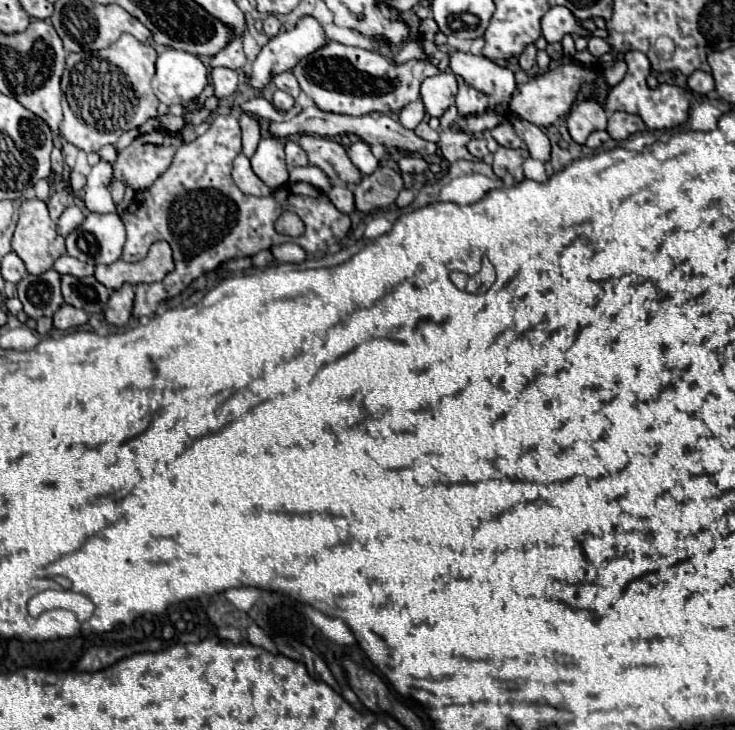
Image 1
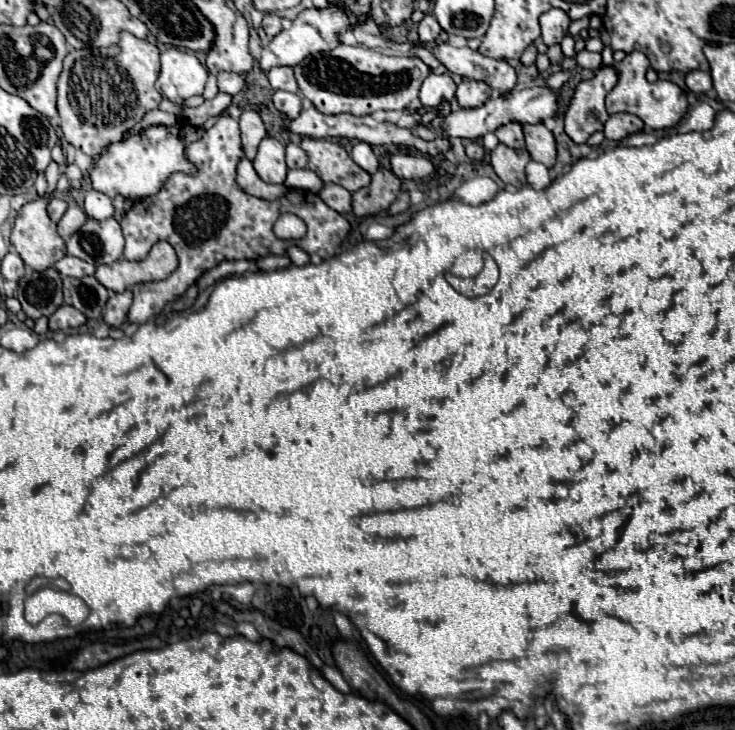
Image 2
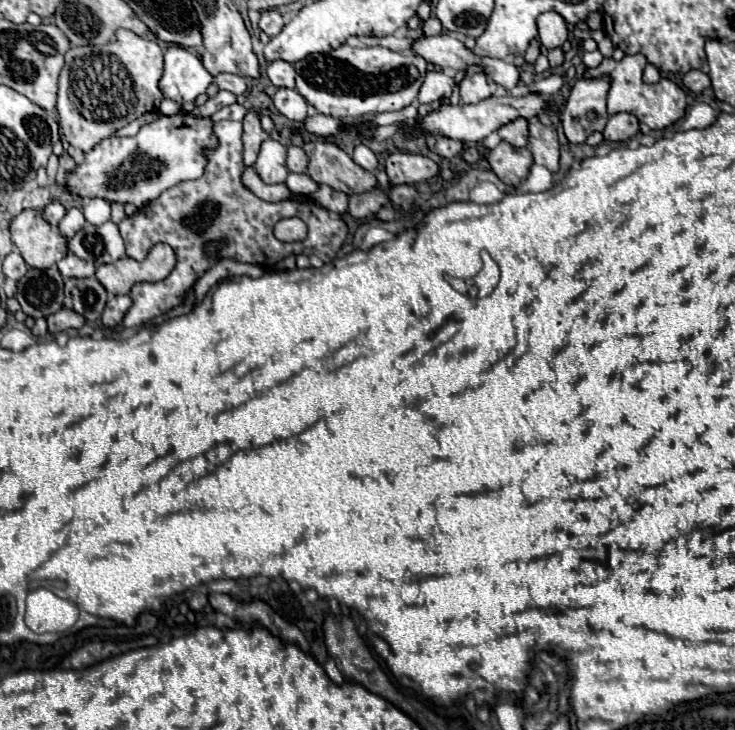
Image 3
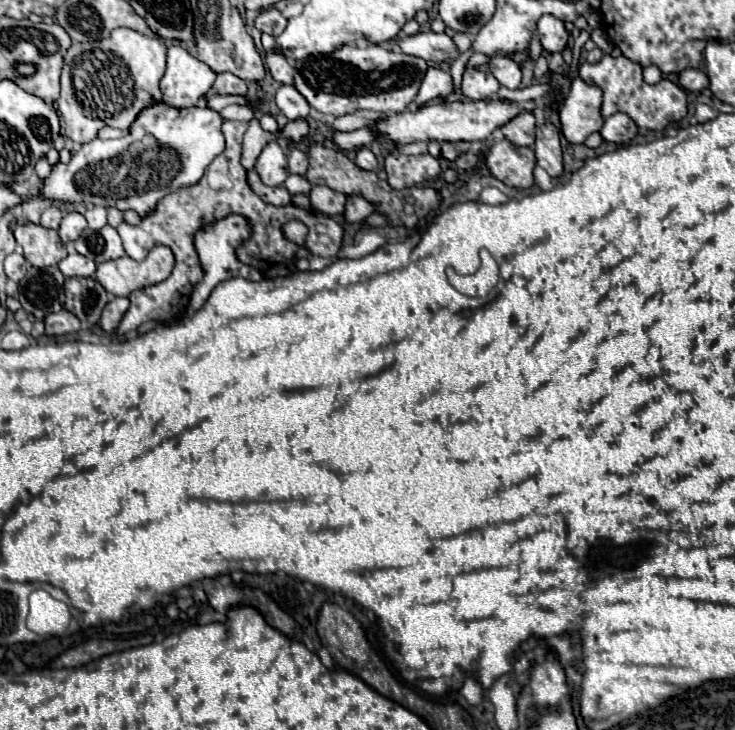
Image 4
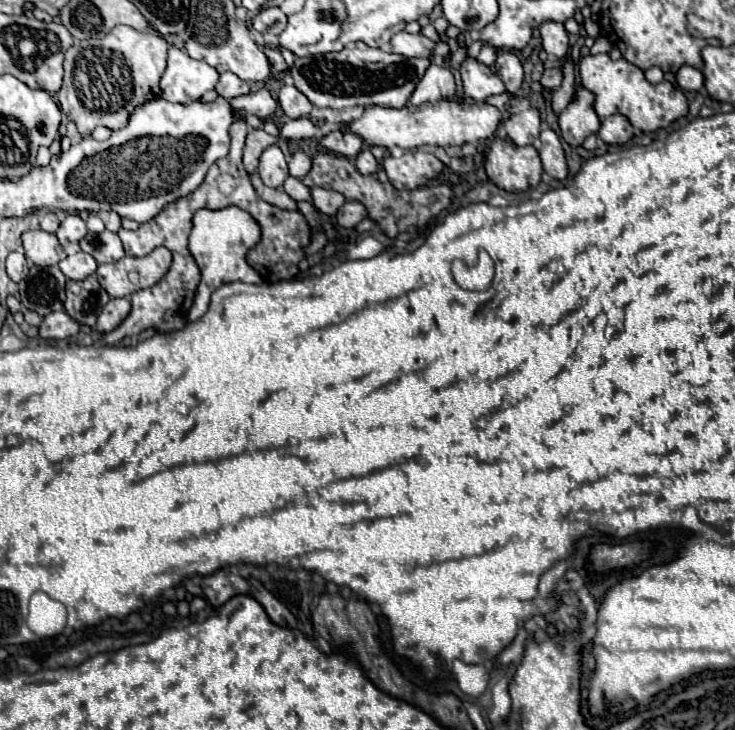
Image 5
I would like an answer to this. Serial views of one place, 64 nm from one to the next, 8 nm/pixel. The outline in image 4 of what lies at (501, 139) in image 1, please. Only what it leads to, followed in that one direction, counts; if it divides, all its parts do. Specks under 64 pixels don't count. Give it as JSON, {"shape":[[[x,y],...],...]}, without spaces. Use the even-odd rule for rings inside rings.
{"shape":[[[524,112],[512,118],[508,124],[502,126],[502,134],[516,146],[532,146],[534,144],[534,116]]]}

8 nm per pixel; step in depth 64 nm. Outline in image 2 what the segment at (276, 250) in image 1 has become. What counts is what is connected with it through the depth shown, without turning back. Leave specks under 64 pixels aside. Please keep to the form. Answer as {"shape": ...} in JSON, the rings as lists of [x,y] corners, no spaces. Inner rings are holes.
{"shape":[[[290,246],[288,250],[286,250],[286,256],[292,260],[292,264],[296,264],[296,266],[304,266],[304,264],[308,264],[310,262],[310,256],[302,250],[302,248],[298,248],[298,246]]]}

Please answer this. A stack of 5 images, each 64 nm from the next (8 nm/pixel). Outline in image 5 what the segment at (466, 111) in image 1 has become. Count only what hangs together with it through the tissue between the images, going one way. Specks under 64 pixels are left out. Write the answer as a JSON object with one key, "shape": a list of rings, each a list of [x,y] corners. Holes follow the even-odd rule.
{"shape":[[[466,58],[462,62],[460,74],[462,74],[464,92],[472,100],[484,100],[488,96],[494,96],[506,90],[502,80],[488,66],[476,62],[474,58]]]}

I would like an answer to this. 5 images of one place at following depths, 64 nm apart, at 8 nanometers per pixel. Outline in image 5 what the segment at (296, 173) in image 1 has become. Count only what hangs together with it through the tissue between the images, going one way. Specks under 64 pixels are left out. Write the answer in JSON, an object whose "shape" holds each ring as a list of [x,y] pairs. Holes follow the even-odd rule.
{"shape":[[[288,176],[284,182],[284,190],[288,192],[288,196],[292,196],[292,200],[300,202],[300,200],[310,200],[310,188],[302,184],[302,180]]]}

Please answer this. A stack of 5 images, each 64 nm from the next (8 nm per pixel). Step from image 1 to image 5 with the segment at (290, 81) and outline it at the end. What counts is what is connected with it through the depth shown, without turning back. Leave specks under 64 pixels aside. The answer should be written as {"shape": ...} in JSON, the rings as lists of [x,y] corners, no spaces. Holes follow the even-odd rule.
{"shape":[[[264,48],[264,54],[266,54],[266,58],[268,58],[268,62],[270,62],[270,66],[272,66],[274,72],[288,72],[288,64],[284,62],[284,58],[282,58],[280,52]]]}

